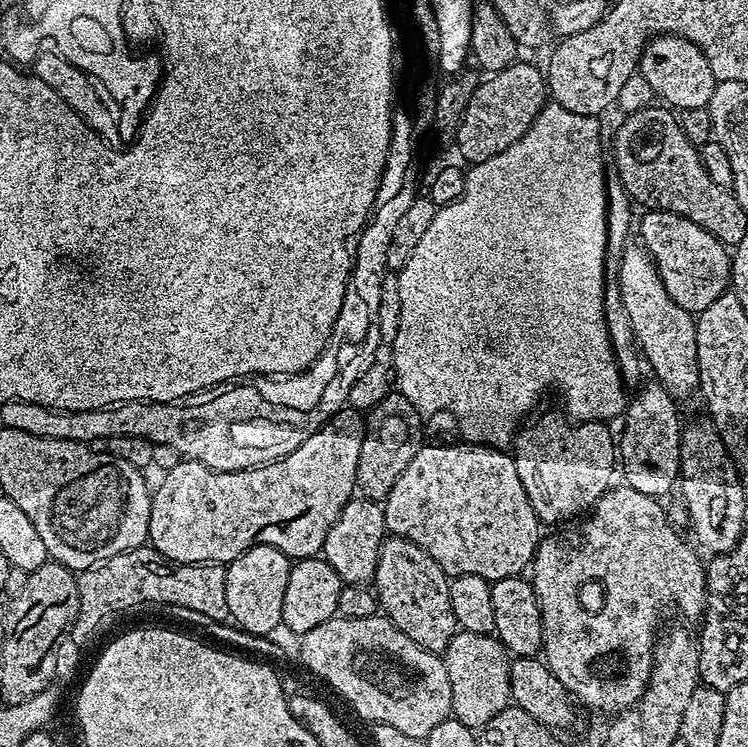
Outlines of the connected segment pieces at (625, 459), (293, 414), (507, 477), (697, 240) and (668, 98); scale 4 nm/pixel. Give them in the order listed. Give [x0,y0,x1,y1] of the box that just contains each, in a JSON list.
[[618,382,682,498],[154,358,368,472],[382,444,542,582],[638,210,732,314],[638,36,718,110]]

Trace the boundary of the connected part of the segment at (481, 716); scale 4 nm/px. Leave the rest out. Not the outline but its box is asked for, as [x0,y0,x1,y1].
[442,631,512,730]

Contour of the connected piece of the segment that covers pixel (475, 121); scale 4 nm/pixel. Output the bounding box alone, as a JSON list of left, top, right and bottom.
[454,64,545,165]

